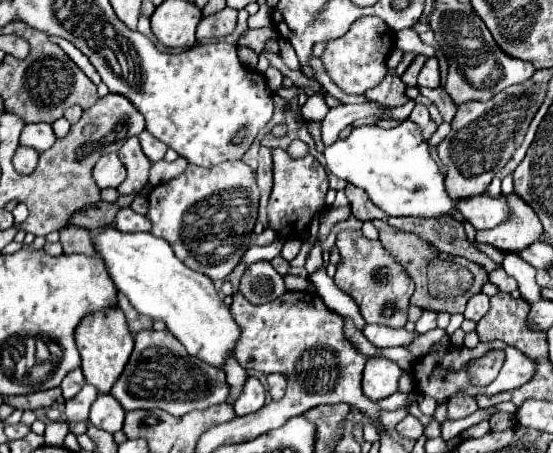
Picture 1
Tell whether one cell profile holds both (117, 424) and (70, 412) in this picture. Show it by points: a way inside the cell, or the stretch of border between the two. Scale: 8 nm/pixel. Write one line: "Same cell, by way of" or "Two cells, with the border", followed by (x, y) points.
Two cells, with the border (88, 421), (91, 406), (93, 405), (93, 402), (95, 402), (97, 396), (100, 393)

